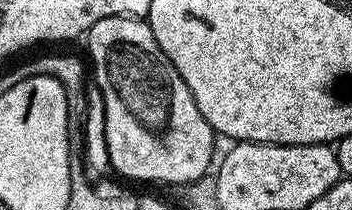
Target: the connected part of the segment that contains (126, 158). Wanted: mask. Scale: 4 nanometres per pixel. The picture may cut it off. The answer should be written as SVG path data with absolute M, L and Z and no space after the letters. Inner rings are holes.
M106 17L97 23L93 23L93 27L85 34L85 42L87 41L87 49L91 52L91 61L95 64L95 73L93 69L93 81L99 84L99 93L103 96L103 137L107 140L107 157L111 160L111 165L123 177L132 177L135 181L164 181L171 187L189 184L191 181L201 180L208 176L211 165L211 156L215 153L215 141L217 142L217 134L215 130L209 127L209 123L205 123L205 119L201 115L201 111L197 111L197 103L193 103L193 95L189 91L189 87L185 87L185 79L181 79L181 75L173 67L173 63L165 55L165 51L161 51L161 47L157 47L157 39L153 39L153 31L146 20L138 17Z

